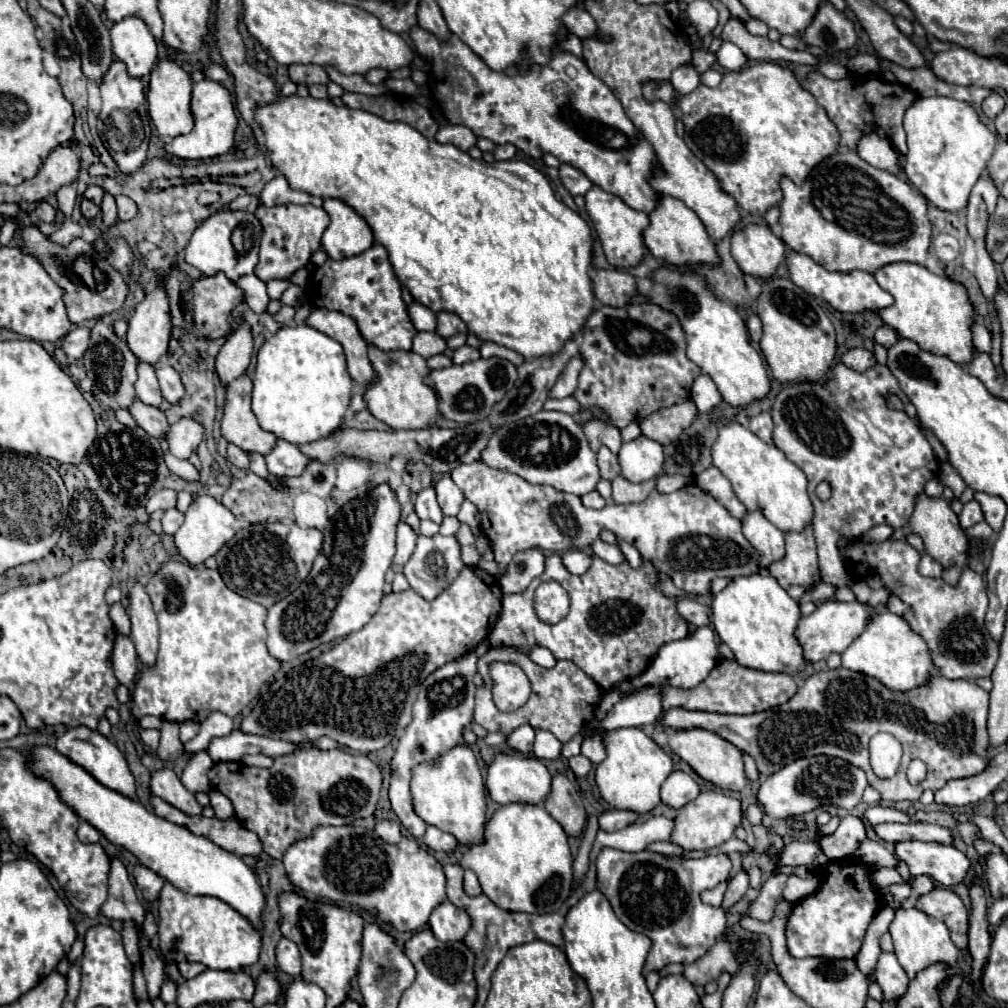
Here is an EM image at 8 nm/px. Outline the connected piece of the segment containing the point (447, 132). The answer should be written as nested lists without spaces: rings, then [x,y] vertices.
[[[446,123],[446,125],[440,125],[440,129],[436,133],[436,141],[438,143],[450,143],[454,147],[460,147],[462,151],[468,151],[470,147],[476,145],[478,137],[464,125]]]

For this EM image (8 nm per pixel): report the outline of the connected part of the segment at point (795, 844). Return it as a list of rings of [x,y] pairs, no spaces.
[[[792,841],[784,847],[782,857],[778,859],[776,867],[796,867],[796,865],[810,865],[814,861],[814,855],[818,853],[818,845],[814,845],[812,841],[802,843],[802,841]]]

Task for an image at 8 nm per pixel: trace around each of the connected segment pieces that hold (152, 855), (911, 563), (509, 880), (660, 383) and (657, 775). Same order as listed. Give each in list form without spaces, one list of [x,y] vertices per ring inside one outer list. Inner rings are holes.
[[[34,747],[34,751],[30,751],[30,761],[32,761],[32,771],[36,775],[46,777],[46,779],[50,779],[54,783],[54,787],[58,789],[64,803],[68,803],[82,819],[92,823],[92,827],[96,827],[108,841],[112,841],[114,845],[120,845],[120,847],[128,849],[130,853],[134,853],[138,857],[138,861],[144,863],[148,869],[156,871],[160,877],[170,881],[174,887],[178,887],[178,889],[182,889],[182,891],[186,891],[190,895],[218,897],[218,899],[226,901],[230,907],[234,907],[238,913],[242,913],[246,919],[250,919],[252,923],[256,923],[256,925],[262,923],[262,915],[260,915],[260,911],[264,907],[262,889],[258,885],[258,879],[256,879],[254,871],[238,855],[232,855],[232,853],[216,847],[210,839],[192,835],[188,829],[184,829],[180,825],[174,825],[174,823],[168,823],[166,819],[160,819],[152,811],[146,811],[138,801],[128,799],[128,797],[104,787],[88,771],[84,771],[80,765],[72,763],[70,759],[66,759],[64,755],[60,755],[52,747]]]
[[[840,537],[840,555],[846,569],[854,577],[880,575],[890,595],[896,595],[908,605],[904,619],[932,651],[932,663],[946,679],[978,679],[992,677],[1000,655],[1000,641],[994,641],[984,625],[988,597],[984,581],[970,567],[964,567],[958,585],[948,585],[944,579],[928,579],[920,575],[920,553],[906,539],[886,539],[880,543],[864,541],[862,537]]]
[[[508,803],[494,811],[484,827],[484,843],[472,845],[460,861],[462,868],[472,869],[478,875],[484,895],[488,895],[498,907],[506,911],[524,911],[524,913],[552,913],[562,907],[572,891],[572,853],[568,845],[568,835],[562,825],[544,809],[542,803]]]
[[[628,303],[624,307],[596,309],[580,333],[580,355],[584,359],[584,371],[580,373],[580,383],[574,391],[574,399],[582,407],[596,405],[608,411],[610,423],[618,429],[624,429],[632,421],[640,423],[660,407],[682,403],[690,395],[692,381],[696,375],[700,375],[700,367],[696,367],[686,357],[684,331],[680,331],[680,323],[676,323],[676,317],[668,315],[668,311],[652,307],[652,303]]]
[[[614,729],[602,733],[606,759],[596,767],[596,783],[600,795],[616,809],[634,811],[638,815],[650,813],[660,803],[660,787],[672,771],[672,759],[666,755],[642,729]]]

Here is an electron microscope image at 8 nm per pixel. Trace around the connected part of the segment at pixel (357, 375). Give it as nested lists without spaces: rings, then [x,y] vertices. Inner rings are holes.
[[[314,309],[306,317],[304,323],[326,333],[328,337],[336,339],[344,347],[344,355],[348,361],[348,373],[352,379],[356,379],[362,387],[374,381],[374,369],[368,359],[368,343],[362,339],[356,327],[356,321],[352,317],[346,317],[340,311]]]

